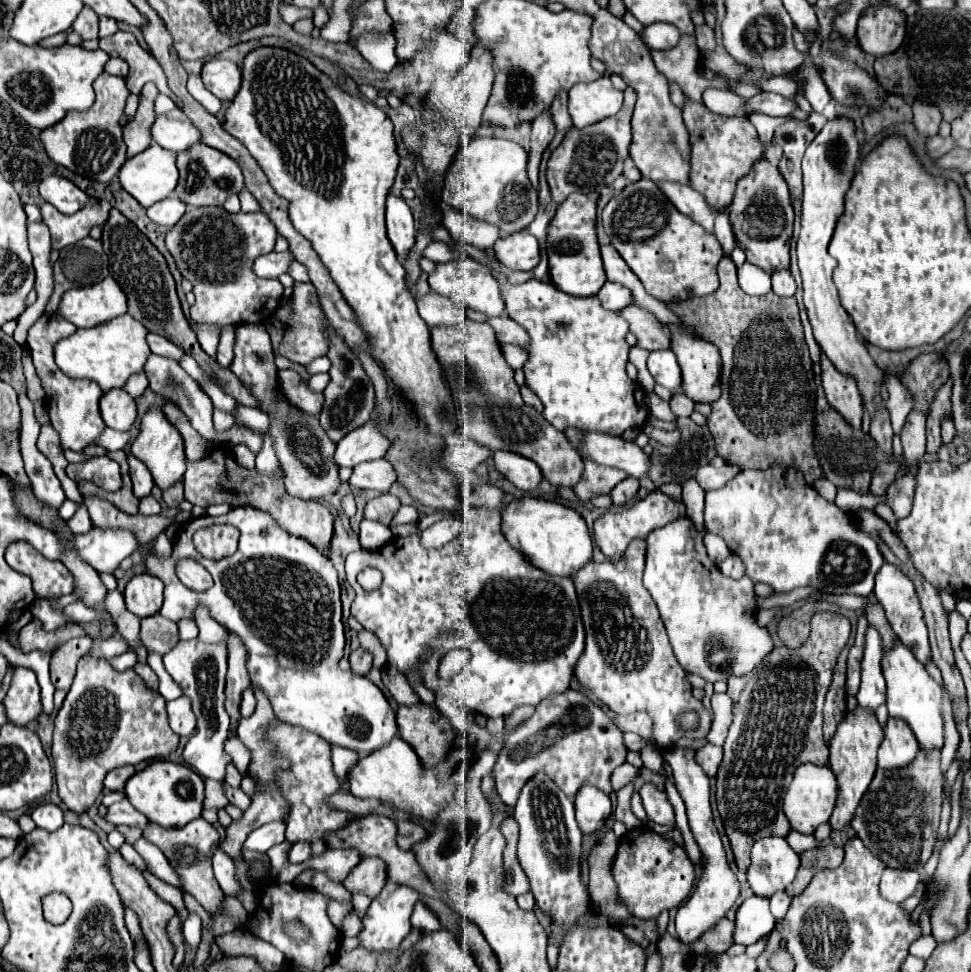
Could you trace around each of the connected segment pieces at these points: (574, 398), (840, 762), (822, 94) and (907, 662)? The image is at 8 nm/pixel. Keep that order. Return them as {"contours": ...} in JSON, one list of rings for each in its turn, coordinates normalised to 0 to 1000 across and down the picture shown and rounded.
{"contours":[[[[508,256],[501,257],[509,266],[508,284],[516,293],[522,322],[547,347],[545,371],[541,373],[543,398],[561,417],[559,429],[576,443],[594,439],[602,443],[623,443],[642,448],[644,441],[658,441],[666,433],[662,419],[662,398],[644,384],[648,355],[644,345],[648,332],[635,322],[619,316],[617,306],[590,306],[567,291],[545,287],[537,293],[524,293],[522,282]]],[[[883,725],[881,731],[874,731],[870,736],[868,744],[864,744],[864,748],[854,764],[854,773],[856,773],[854,789],[860,795],[862,808],[864,808],[860,832],[858,832],[858,838],[854,843],[854,847],[860,855],[874,849],[874,845],[881,836],[881,830],[885,828],[889,816],[893,814],[893,810],[901,797],[901,791],[903,791],[903,771],[905,771],[907,762],[909,762],[909,750],[903,744],[903,738],[897,729]]],[[[829,65],[825,69],[821,69],[817,75],[806,75],[806,79],[813,79],[817,81],[821,87],[827,85],[827,94],[829,94],[829,102],[835,106],[837,114],[846,116],[850,112],[850,108],[854,106],[856,98],[854,98],[854,92],[848,83],[848,77],[846,77],[846,67],[841,65]]],[[[922,657],[920,666],[909,672],[909,694],[913,701],[913,729],[916,738],[924,738],[936,744],[951,773],[971,769],[971,740],[969,740],[969,705],[955,692],[955,688],[942,678],[942,674]]]]}

